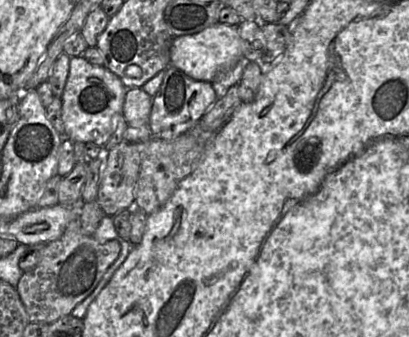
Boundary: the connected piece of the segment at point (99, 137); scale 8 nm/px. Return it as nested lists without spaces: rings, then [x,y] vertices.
[[[83,56],[70,57],[69,74],[61,98],[65,133],[72,142],[105,146],[112,134],[115,116],[123,114],[126,87],[104,66],[89,63]]]

